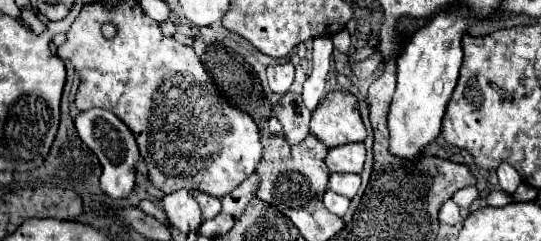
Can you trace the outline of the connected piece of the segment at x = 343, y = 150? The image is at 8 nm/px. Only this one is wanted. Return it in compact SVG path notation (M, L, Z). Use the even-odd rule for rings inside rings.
M348 143L328 151L326 165L336 173L362 173L366 149L364 143Z

